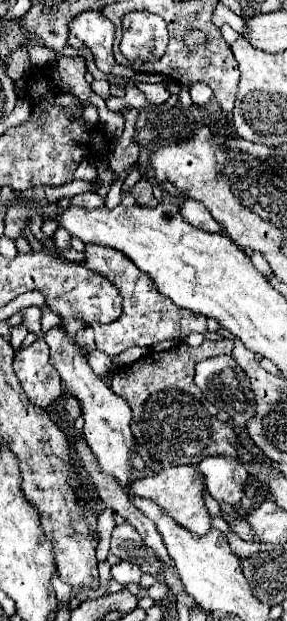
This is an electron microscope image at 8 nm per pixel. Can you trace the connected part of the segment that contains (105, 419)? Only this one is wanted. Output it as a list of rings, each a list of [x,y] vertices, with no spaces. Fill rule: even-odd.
[[[61,325],[47,331],[45,341],[51,349],[51,365],[59,371],[59,375],[65,381],[71,395],[77,397],[81,407],[83,407],[83,419],[85,419],[83,435],[85,435],[89,447],[93,449],[93,453],[95,453],[95,457],[101,465],[101,471],[117,477],[121,487],[129,489],[129,485],[133,483],[129,455],[135,449],[133,435],[131,435],[131,429],[129,429],[129,423],[131,423],[129,405],[125,403],[125,399],[115,395],[101,377],[97,377],[91,371],[91,367],[87,365],[87,355],[81,355],[81,347],[75,345],[75,339],[65,337]]]

